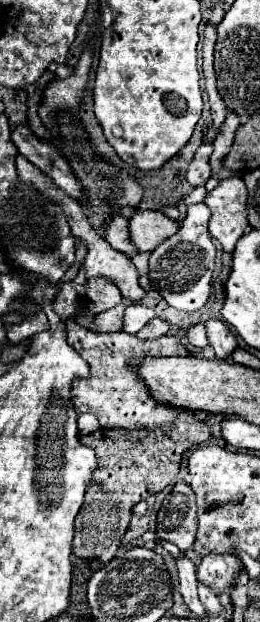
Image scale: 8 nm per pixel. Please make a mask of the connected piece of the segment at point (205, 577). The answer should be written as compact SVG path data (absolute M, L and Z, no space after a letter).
M208 554L202 558L202 564L198 566L200 580L208 584L220 598L230 594L232 580L236 572L240 570L240 558L232 554Z

